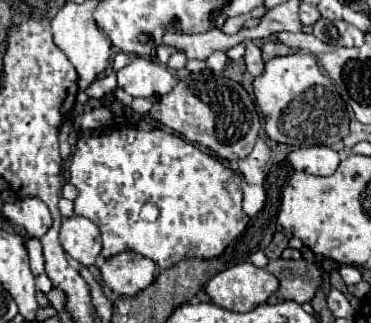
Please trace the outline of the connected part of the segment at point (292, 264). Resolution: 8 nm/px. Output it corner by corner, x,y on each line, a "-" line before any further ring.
276,259
270,261
266,267
272,275
278,277
280,289
276,295
270,297
270,303
276,301
296,301
296,303
310,303
316,289
322,285
322,267
320,261
308,263
304,259
300,261
286,261

